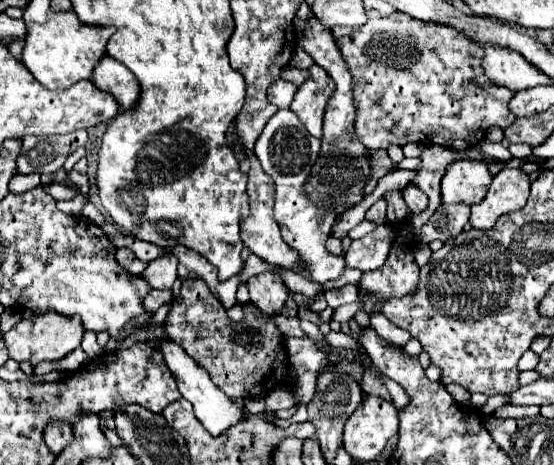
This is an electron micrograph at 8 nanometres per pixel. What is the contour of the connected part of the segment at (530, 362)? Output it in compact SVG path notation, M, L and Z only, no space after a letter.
M528 350L528 352L520 358L520 362L518 362L518 370L520 370L520 372L524 372L524 370L534 370L534 368L536 368L536 362L538 362L538 354L534 354L532 350Z

